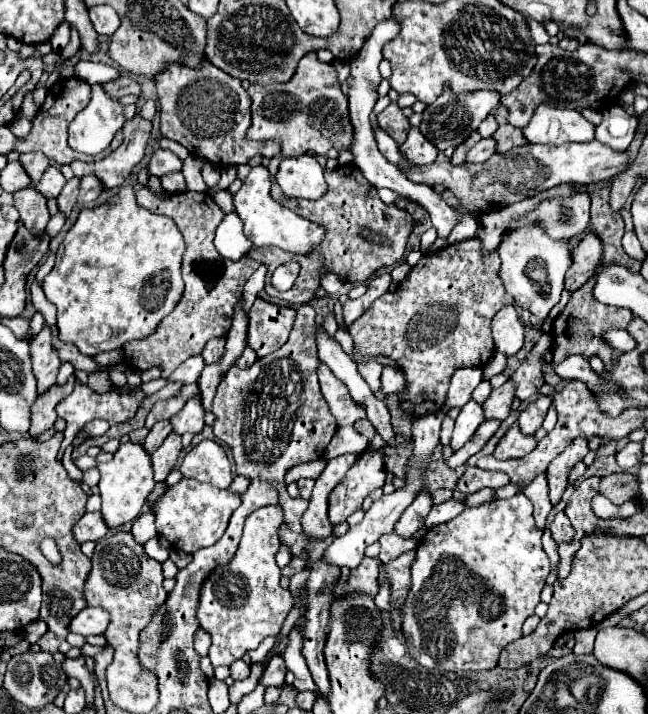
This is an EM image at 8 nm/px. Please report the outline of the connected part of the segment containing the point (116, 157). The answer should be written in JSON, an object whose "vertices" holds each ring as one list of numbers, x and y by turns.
{"vertices":[[136,113,134,119,124,123,124,127,122,127,122,133,124,133,122,145,116,151,112,151,110,157,96,161,96,163,72,161,70,167,72,167,74,175,84,177,88,173,96,173,104,181,106,189,120,187,126,181,126,177,132,173,134,165,138,165,140,159,144,157,144,149,150,139,150,131,152,131,152,121,148,121,140,113]]}

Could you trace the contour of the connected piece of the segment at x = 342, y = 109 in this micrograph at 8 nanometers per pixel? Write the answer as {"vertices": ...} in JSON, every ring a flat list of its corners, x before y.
{"vertices":[[306,53,294,77,278,85,250,85,252,99,252,127,248,139,276,141,284,157,298,155,326,155,328,149,348,149,352,141,352,125,348,123,348,99,340,91,336,71,330,63,318,61,316,53]]}

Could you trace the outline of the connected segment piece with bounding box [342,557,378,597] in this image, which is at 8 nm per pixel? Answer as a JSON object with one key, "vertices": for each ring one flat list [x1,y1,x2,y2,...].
{"vertices":[[364,557,364,561,352,571,350,581,348,581,346,589,342,591,342,595,352,593,352,589,364,589,366,593,372,593,372,597,374,597,378,591,376,579,378,579,378,559]]}

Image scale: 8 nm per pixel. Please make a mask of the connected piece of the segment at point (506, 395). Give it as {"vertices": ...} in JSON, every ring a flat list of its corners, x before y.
{"vertices":[[508,379,502,387,494,389,492,395,484,401,486,419,506,419,510,415,512,401,516,397,516,383]]}

